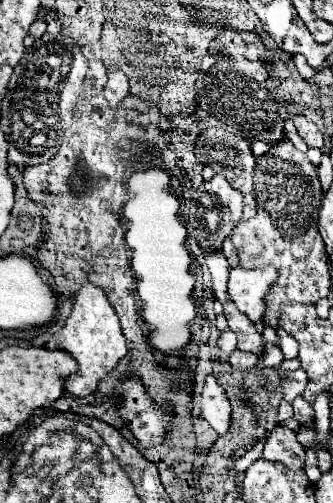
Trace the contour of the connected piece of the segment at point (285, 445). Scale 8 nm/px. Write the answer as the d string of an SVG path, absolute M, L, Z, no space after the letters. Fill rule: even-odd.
M276 426L266 444L264 444L264 454L266 460L276 460L282 462L286 468L302 468L304 466L304 448L296 440L296 432L288 430L284 426Z

